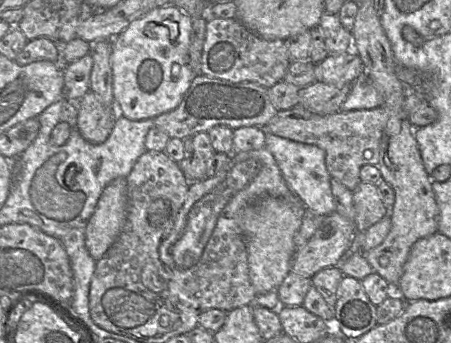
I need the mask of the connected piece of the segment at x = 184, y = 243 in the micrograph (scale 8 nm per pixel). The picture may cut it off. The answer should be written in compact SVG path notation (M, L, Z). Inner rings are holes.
M266 147L232 153L228 164L215 176L190 182L174 227L159 247L161 262L169 273L167 287L172 295L199 311L220 309L229 312L241 306L253 305L257 293L249 276L248 253L239 227L239 216L247 205L262 197L281 198L301 208L301 199L291 191Z

